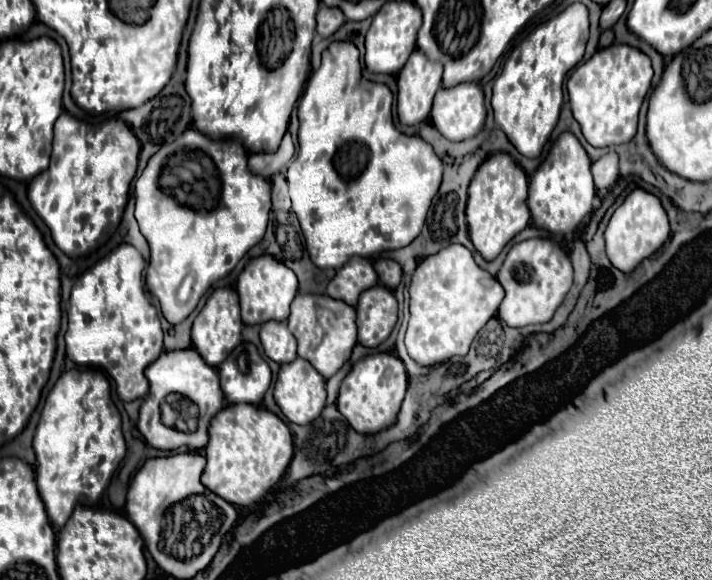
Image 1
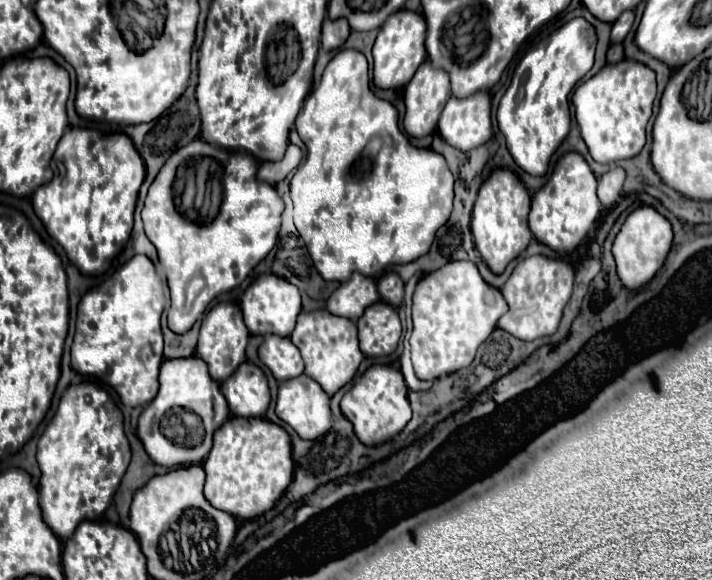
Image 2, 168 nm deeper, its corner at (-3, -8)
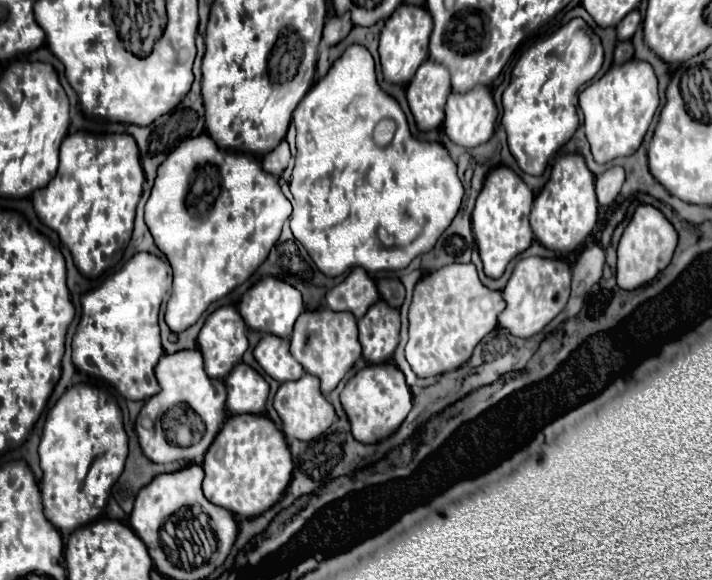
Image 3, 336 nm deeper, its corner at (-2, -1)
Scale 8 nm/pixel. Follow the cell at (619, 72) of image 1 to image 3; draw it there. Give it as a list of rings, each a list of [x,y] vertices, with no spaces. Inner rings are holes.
[[[638,59],[612,65],[600,79],[588,83],[580,91],[578,105],[584,113],[584,133],[596,163],[608,163],[616,157],[632,155],[640,147],[660,105],[656,75],[650,63]]]

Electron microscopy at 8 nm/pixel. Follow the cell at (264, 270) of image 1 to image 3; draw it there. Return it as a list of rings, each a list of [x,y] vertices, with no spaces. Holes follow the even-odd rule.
[[[266,277],[266,279],[260,279],[256,285],[252,285],[242,295],[238,311],[240,311],[242,319],[246,321],[246,325],[250,329],[262,331],[262,333],[272,333],[272,335],[288,339],[292,335],[294,321],[304,311],[304,303],[302,303],[302,295],[300,295],[300,291],[296,287],[292,287],[290,283],[286,283],[282,279]]]

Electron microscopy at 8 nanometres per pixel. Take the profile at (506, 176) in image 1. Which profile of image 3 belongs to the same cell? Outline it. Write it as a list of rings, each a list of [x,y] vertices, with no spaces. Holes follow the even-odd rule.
[[[496,167],[488,173],[484,187],[476,199],[476,207],[472,211],[472,231],[476,237],[476,245],[484,263],[484,273],[488,277],[498,279],[506,265],[524,249],[530,247],[534,235],[528,225],[530,207],[534,201],[534,193],[528,185],[510,169],[510,167]]]

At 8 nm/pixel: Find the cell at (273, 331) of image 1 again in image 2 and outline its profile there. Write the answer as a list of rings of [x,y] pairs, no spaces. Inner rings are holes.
[[[265,336],[263,344],[259,346],[259,358],[271,370],[277,382],[291,380],[303,374],[301,354],[289,338]]]

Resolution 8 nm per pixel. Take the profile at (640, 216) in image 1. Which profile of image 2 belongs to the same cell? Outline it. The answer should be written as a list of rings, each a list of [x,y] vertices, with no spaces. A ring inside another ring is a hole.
[[[641,206],[635,212],[631,212],[621,226],[621,232],[617,234],[613,242],[613,256],[617,262],[617,276],[623,282],[625,288],[635,290],[645,286],[657,270],[663,266],[669,250],[673,244],[673,230],[667,218],[663,218],[655,208]]]

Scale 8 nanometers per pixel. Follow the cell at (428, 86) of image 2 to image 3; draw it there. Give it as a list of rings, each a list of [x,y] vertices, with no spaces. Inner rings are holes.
[[[426,59],[408,85],[408,105],[420,131],[436,129],[444,121],[444,105],[450,95],[450,71]]]

